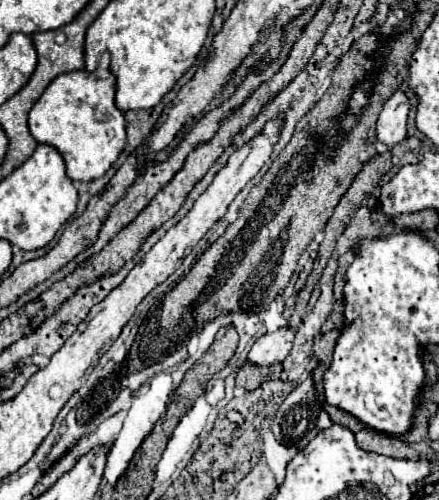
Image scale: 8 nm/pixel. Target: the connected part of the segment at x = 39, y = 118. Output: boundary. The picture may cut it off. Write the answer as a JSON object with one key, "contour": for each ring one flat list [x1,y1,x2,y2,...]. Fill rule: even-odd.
{"contour":[[105,52,100,57,98,68,94,73,86,73,86,71,72,71,72,73,64,73,58,75,48,87,46,91,40,95,40,99,34,103,30,117,28,117,28,129,30,135,38,141,38,143,46,143,50,147,54,147,66,163,66,173,72,181,94,181,98,177,102,177,118,159,118,155,122,153,124,145,126,145,126,121,124,121,124,113,114,105,114,75,110,75,111,57]]}

